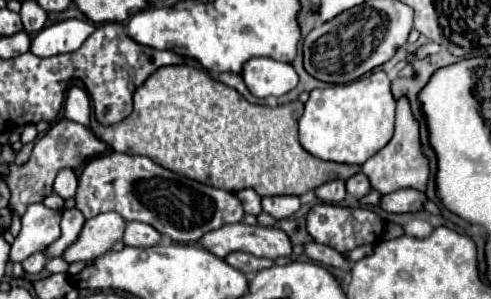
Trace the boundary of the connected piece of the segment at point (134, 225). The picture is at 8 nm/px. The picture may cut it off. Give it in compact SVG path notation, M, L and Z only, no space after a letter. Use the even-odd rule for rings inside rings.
M132 221L132 223L126 225L124 245L130 245L130 247L152 247L152 245L158 245L160 239L162 239L162 235L148 223Z

